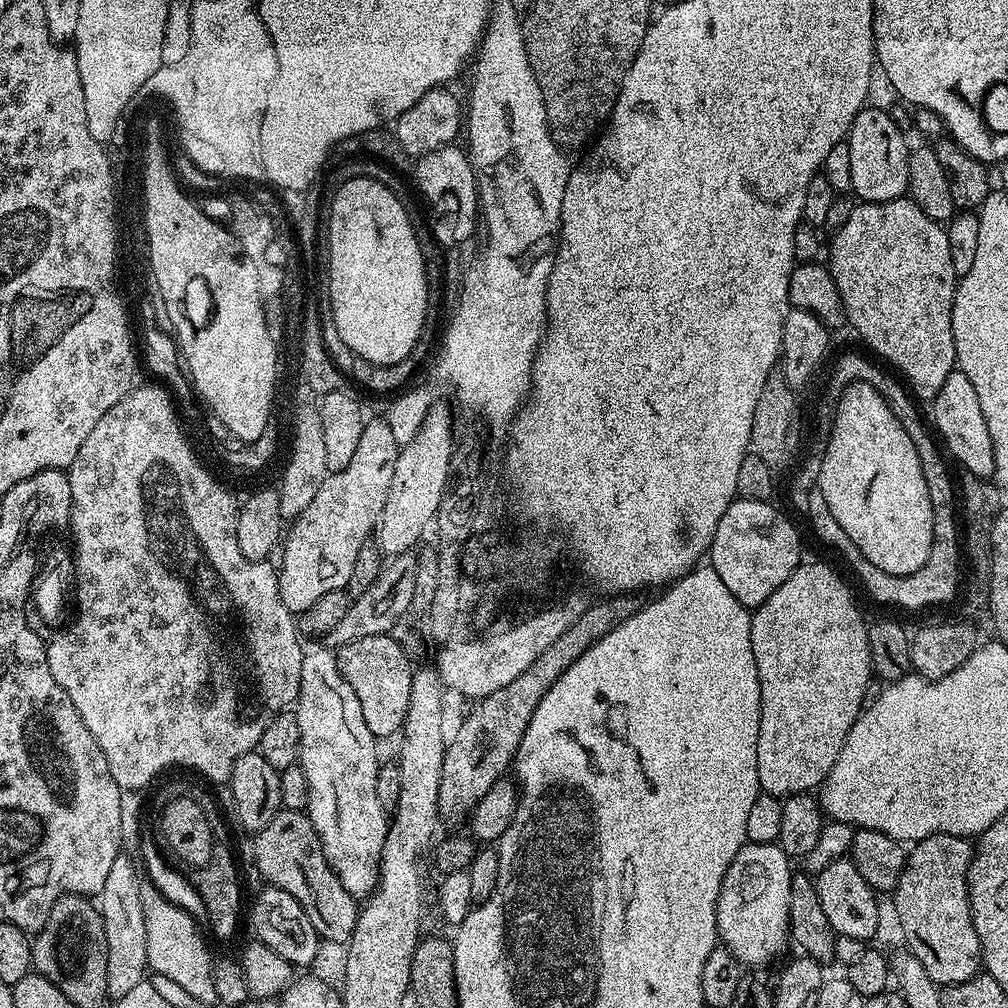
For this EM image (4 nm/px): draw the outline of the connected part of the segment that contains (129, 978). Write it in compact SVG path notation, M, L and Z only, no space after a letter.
M121 854L114 858L114 866L110 866L110 874L98 897L100 917L106 930L106 990L109 1001L124 997L129 990L134 990L134 986L146 980L146 918L142 918L141 883L141 873L136 873L131 858L128 854Z

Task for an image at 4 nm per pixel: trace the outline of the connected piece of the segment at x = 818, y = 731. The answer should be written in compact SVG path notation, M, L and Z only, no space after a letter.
M801 562L796 567L794 574L766 598L752 612L752 625L750 626L750 642L754 650L754 662L758 666L760 679L760 721L758 722L758 782L761 793L777 798L787 798L799 792L812 792L819 789L824 779L830 774L834 762L838 762L838 754L842 754L842 746L846 742L846 734L850 734L850 726L862 709L865 707L864 695L868 692L868 679L873 679L872 659L868 649L868 624L860 617L860 608L848 589L848 584L828 564L808 564Z

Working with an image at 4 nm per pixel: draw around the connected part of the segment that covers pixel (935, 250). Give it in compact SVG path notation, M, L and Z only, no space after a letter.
M901 198L899 200L891 200L890 202L878 202L877 204L857 203L853 207L850 218L846 218L846 226L835 229L831 235L832 249L828 252L826 264L832 270L832 277L838 286L838 294L842 298L842 306L844 307L843 319L846 321L846 324L848 320L849 326L885 360L885 362L883 361L885 365L893 364L897 368L895 371L906 381L911 395L917 401L931 402L938 394L938 390L942 390L942 386L946 383L946 378L950 378L950 374L956 368L952 311L954 310L954 294L956 293L958 277L954 270L954 262L950 258L950 242L948 241L945 225L941 221L931 220L911 198Z

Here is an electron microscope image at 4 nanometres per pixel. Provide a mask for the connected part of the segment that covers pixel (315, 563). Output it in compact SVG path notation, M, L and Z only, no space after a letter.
M369 419L354 450L354 458L350 458L350 466L346 466L346 470L329 472L322 486L318 486L314 502L291 521L282 540L278 563L278 590L286 610L293 614L305 612L322 598L322 594L347 587L358 552L369 543L379 525L401 447L387 419Z

